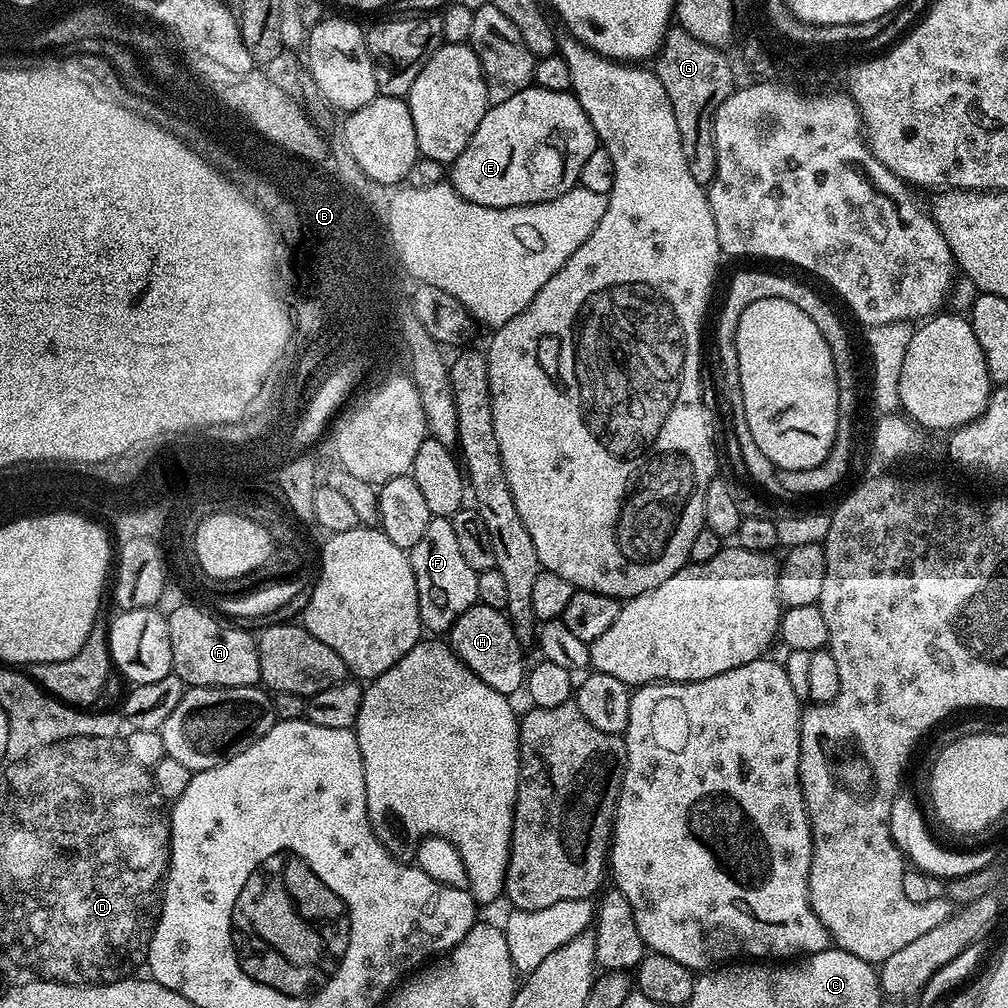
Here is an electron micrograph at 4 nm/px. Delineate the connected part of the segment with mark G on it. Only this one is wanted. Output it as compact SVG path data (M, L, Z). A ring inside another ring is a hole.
M672 26L654 57L656 77L666 90L666 98L670 98L674 122L678 122L678 134L682 138L682 154L686 158L686 166L690 166L690 174L694 174L698 183L705 186L712 183L716 173L712 119L718 106L726 102L728 87L734 81L728 74L733 65L724 55L721 49L694 38L686 29Z

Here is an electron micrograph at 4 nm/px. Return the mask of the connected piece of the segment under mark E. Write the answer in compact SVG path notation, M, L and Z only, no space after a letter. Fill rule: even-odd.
M533 86L514 94L514 98L506 98L506 102L489 107L482 122L478 122L478 130L474 130L466 150L462 150L450 166L450 183L462 198L478 206L513 208L550 202L577 187L582 166L597 146L594 126L571 91L555 92Z

